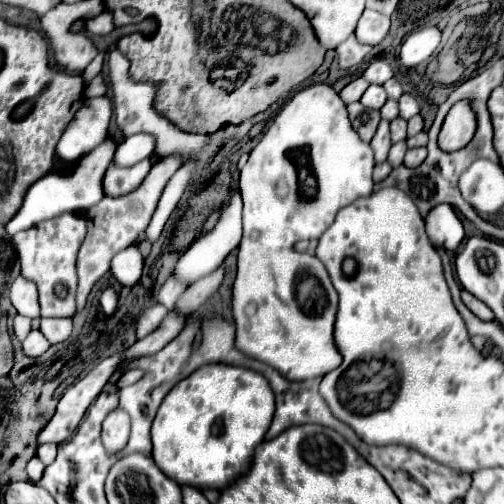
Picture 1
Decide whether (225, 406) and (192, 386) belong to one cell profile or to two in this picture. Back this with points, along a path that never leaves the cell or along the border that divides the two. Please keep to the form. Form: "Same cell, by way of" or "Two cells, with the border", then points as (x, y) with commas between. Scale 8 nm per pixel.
Same cell, by way of (195, 381)

